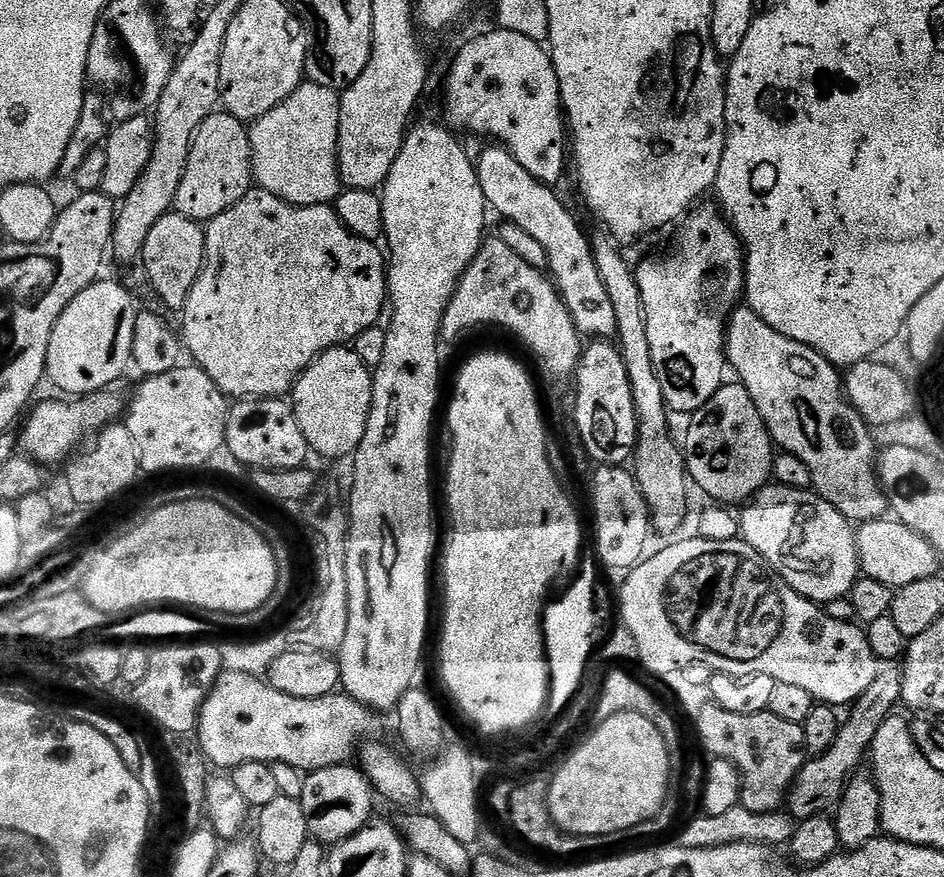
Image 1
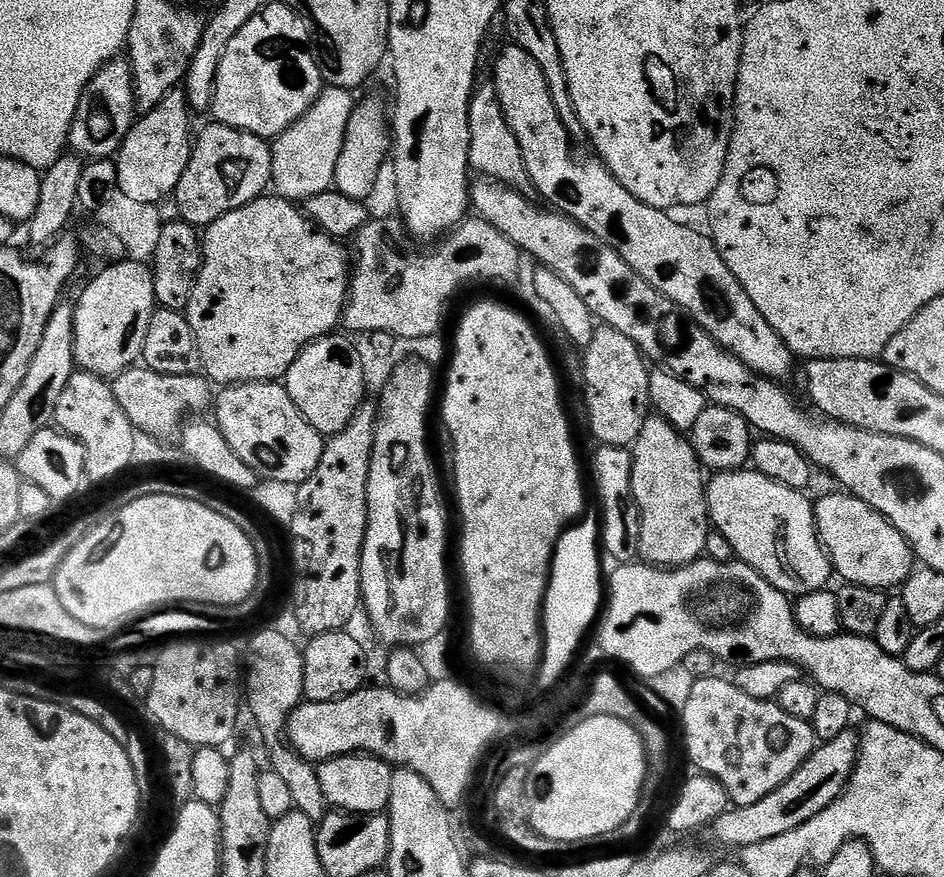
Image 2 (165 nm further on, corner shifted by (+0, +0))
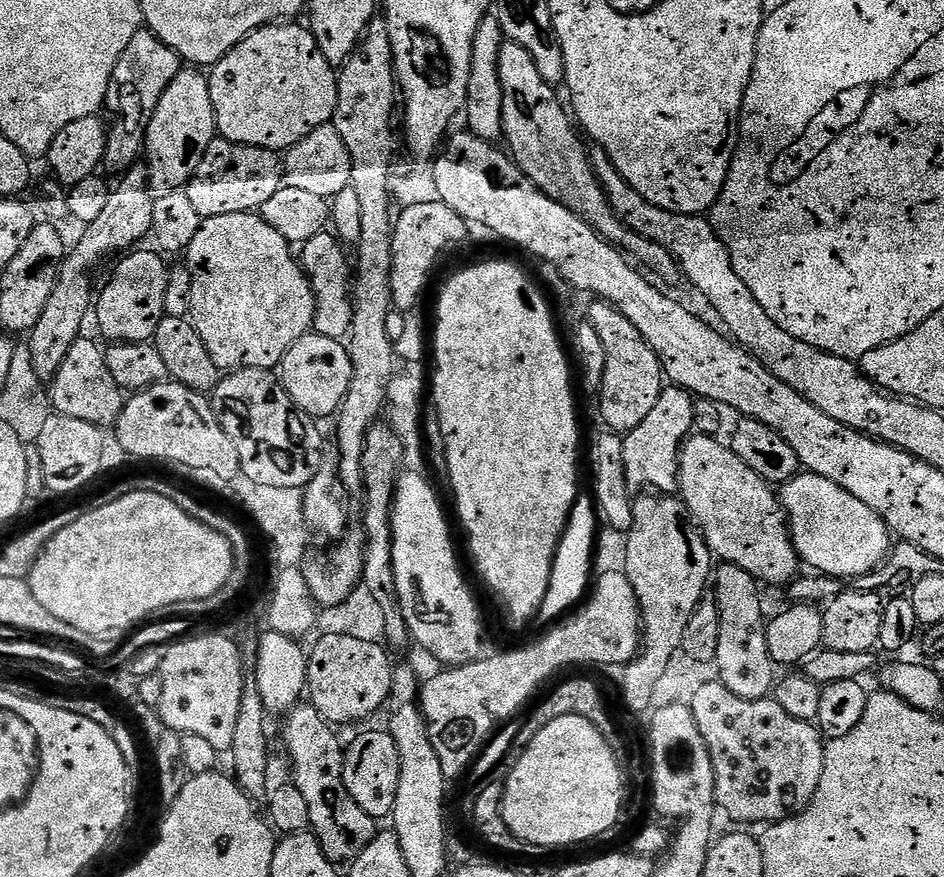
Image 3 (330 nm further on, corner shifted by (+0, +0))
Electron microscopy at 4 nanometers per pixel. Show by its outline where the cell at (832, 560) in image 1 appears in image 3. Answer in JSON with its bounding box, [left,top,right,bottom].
[679,434,802,585]

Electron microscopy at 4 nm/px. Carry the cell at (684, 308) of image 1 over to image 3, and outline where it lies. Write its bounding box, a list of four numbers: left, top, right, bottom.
[624,386,696,494]

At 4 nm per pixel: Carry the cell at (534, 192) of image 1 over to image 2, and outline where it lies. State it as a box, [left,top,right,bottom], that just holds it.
[468,83,532,193]

